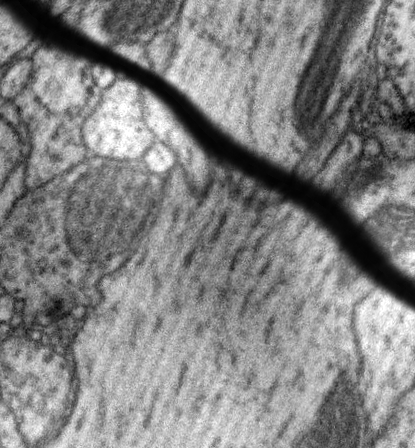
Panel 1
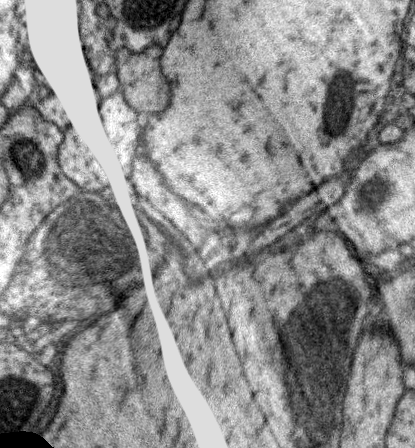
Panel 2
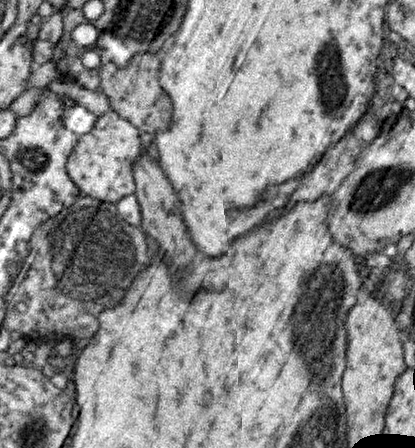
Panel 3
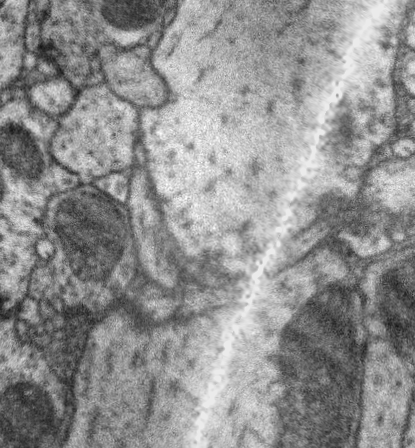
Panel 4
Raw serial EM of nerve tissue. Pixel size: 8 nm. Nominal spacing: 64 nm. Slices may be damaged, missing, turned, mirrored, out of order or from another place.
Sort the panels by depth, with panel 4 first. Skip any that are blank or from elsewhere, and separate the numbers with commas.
4, 2, 3, 1

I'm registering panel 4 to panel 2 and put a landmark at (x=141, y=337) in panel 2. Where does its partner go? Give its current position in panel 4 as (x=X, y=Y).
(x=126, y=347)

